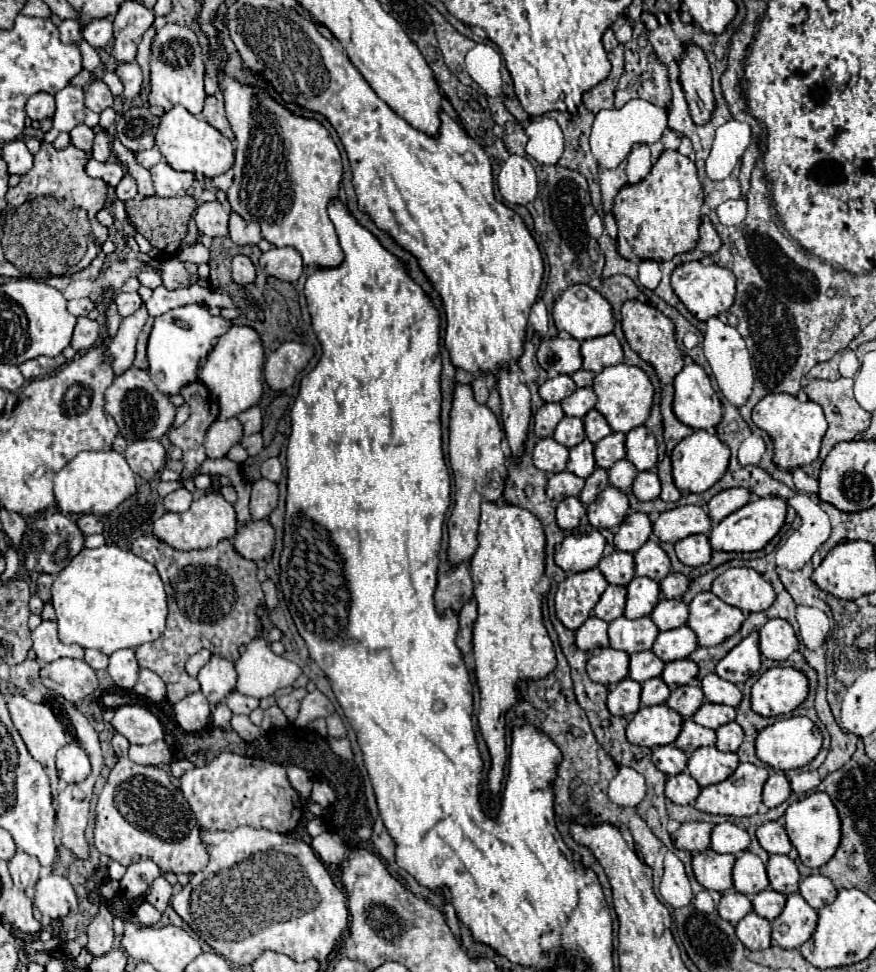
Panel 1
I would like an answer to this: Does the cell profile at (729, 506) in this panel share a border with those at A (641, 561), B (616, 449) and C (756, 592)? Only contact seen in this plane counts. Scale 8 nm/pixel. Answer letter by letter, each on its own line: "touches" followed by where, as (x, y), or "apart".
A: apart
B: apart
C: apart

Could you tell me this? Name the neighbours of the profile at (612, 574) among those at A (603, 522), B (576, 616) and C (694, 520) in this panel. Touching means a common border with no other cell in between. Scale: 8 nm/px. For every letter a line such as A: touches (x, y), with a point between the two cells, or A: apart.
A: apart
B: touches (602, 575)
C: apart

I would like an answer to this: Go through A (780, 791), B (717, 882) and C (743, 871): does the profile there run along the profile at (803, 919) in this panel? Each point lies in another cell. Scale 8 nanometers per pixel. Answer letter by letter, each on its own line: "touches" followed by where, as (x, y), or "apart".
A: apart
B: apart
C: apart

